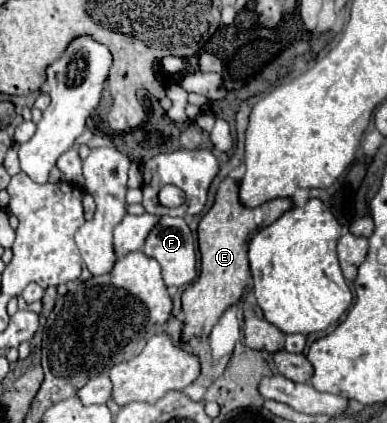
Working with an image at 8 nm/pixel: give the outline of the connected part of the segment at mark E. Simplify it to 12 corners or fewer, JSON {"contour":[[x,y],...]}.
{"contour":[[224,178],[198,226],[202,272],[182,294],[184,340],[210,334],[250,276],[248,244],[294,206],[240,202]]}

